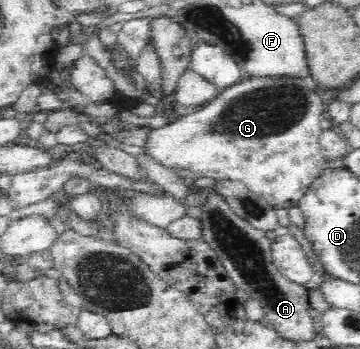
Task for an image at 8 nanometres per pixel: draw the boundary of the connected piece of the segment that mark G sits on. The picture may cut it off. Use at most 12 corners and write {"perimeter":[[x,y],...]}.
{"perimeter":[[244,74],[150,130],[168,168],[292,208],[325,170],[327,97]]}

